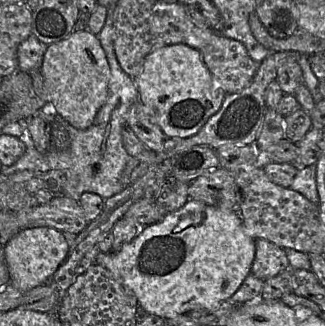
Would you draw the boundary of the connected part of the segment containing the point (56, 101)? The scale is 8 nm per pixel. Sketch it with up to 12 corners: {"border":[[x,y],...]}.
{"border":[[97,35],[48,45],[41,73],[51,111],[90,127],[110,67]]}

